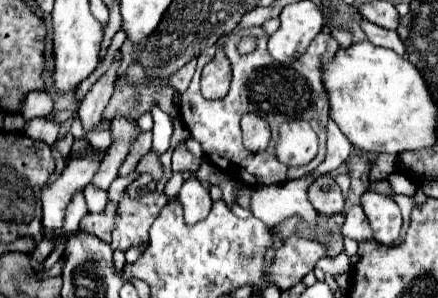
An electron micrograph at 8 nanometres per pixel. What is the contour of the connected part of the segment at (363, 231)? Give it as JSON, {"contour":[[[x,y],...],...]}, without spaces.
{"contour":[[[351,206],[351,208],[349,208],[341,232],[343,232],[345,238],[351,238],[351,240],[355,240],[355,242],[373,240],[373,232],[371,232],[369,220],[365,218],[365,212],[363,212],[361,206]]]}

